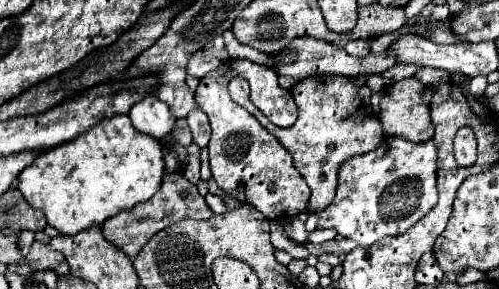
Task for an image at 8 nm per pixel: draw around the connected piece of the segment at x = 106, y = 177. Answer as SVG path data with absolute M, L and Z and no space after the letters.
M115 116L111 120L101 120L97 126L77 136L75 140L65 142L49 150L47 154L37 156L37 160L19 174L17 186L33 208L45 212L49 226L57 228L61 234L71 236L91 226L101 226L107 218L151 200L151 196L155 196L159 184L163 182L163 174L165 174L165 160L161 152L161 142L151 136L139 134L133 128L129 116Z

